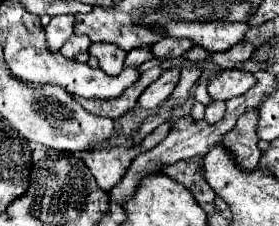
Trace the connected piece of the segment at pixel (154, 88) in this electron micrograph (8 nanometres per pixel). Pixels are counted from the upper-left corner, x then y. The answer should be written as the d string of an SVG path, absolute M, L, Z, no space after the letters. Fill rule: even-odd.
M179 68L163 70L161 76L145 88L145 92L139 96L137 102L147 110L157 108L159 104L163 104L171 96L171 92L175 90L177 82L179 82Z

